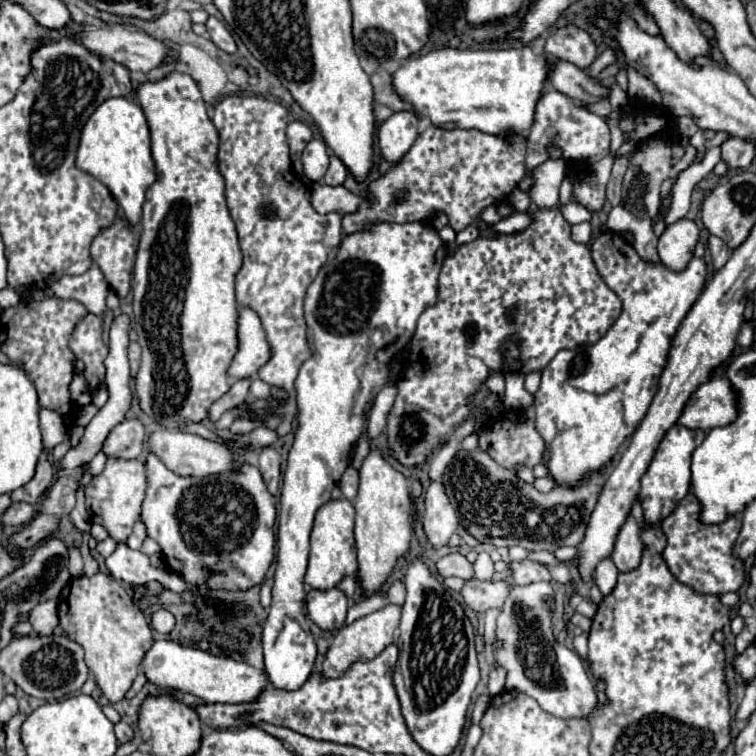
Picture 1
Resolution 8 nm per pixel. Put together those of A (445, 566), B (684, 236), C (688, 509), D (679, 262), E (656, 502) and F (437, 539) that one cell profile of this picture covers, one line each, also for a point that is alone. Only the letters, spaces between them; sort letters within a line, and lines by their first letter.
A
B D
C
E
F

